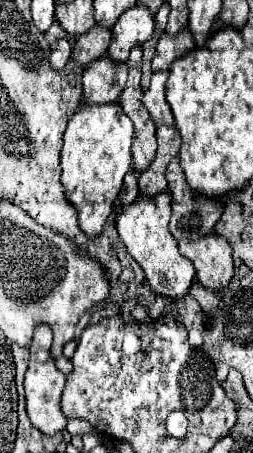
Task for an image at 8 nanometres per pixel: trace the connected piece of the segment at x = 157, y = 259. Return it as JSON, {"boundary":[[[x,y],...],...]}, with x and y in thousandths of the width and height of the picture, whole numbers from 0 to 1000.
{"boundary":[[[668,424],[621,428],[605,437],[549,433],[526,450],[486,459],[478,477],[462,481],[462,512],[510,565],[565,592],[573,614],[597,627],[597,640],[628,653],[708,662],[755,636],[763,614],[771,614],[771,592],[755,574],[708,561],[700,534],[660,503],[668,481],[676,481],[676,428]]]}

